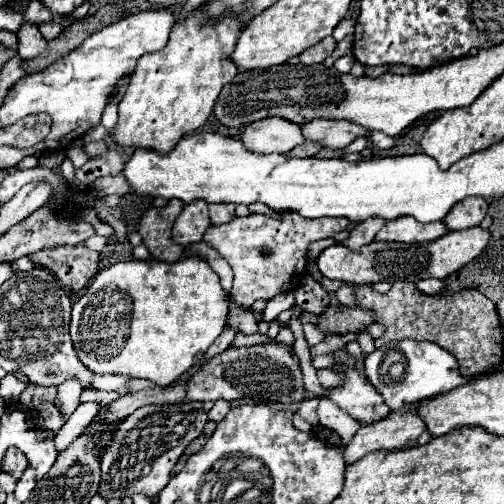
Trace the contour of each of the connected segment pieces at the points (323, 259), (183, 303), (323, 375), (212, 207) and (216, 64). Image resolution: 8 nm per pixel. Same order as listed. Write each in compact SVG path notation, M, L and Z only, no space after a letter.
M477 226L471 230L463 232L453 232L449 230L445 236L433 240L433 242L423 242L423 244L399 244L399 242L371 242L365 248L359 248L357 252L335 244L325 248L319 258L317 266L321 274L329 280L341 280L349 284L369 284L369 282L391 282L395 284L397 280L409 280L415 282L423 278L447 278L465 264L469 264L473 258L485 252L487 244L491 240L491 232Z
M185 256L185 260L179 262L159 262L159 260L125 260L125 262L117 262L105 270L101 270L93 284L87 288L87 292L73 304L73 320L71 320L71 338L77 350L79 360L93 372L97 374L125 374L129 378L145 378L151 380L159 386L167 386L171 382L175 382L183 372L187 372L193 364L195 358L203 352L207 352L207 348L217 340L217 336L223 332L225 324L227 324L227 314L229 314L229 298L225 296L219 276L209 268L209 264L197 256Z
M317 369L317 376L322 386L325 388L343 384L343 378L337 376L337 374L330 369Z
M209 204L209 216L213 224L227 224L235 216L233 204Z
M195 8L185 20L173 24L163 50L139 58L129 88L119 102L119 120L113 132L117 144L135 148L149 146L157 148L157 152L169 152L179 136L191 134L207 122L221 88L239 72L229 58L243 30L239 18L237 12L229 10L219 20L213 20L205 18L201 8Z

